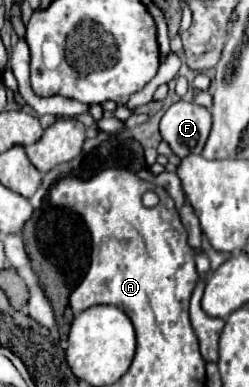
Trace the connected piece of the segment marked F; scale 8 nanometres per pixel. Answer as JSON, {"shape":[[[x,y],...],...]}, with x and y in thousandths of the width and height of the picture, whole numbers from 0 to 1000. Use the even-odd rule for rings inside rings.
{"shape":[[[779,264],[691,269],[643,310],[643,346],[707,403],[803,398],[851,331],[851,295]]]}

